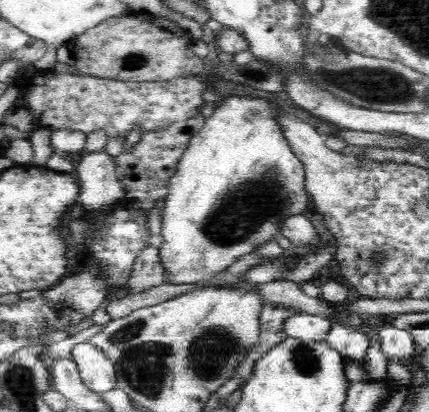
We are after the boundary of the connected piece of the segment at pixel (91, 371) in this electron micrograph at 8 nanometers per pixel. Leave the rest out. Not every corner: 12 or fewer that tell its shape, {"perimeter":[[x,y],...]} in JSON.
{"perimeter":[[89,341],[70,352],[85,386],[116,388],[114,362]]}

